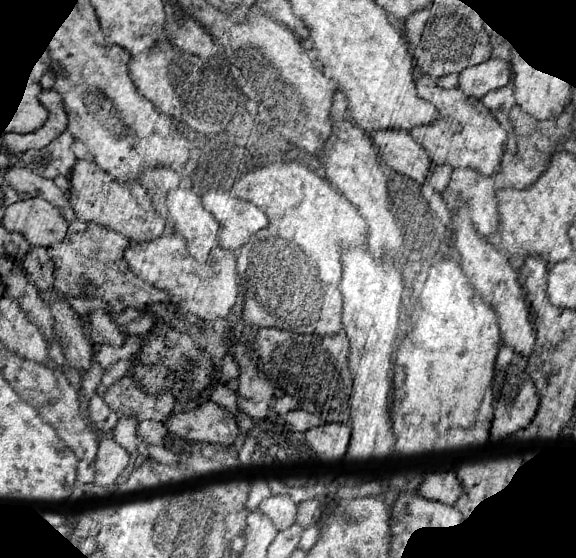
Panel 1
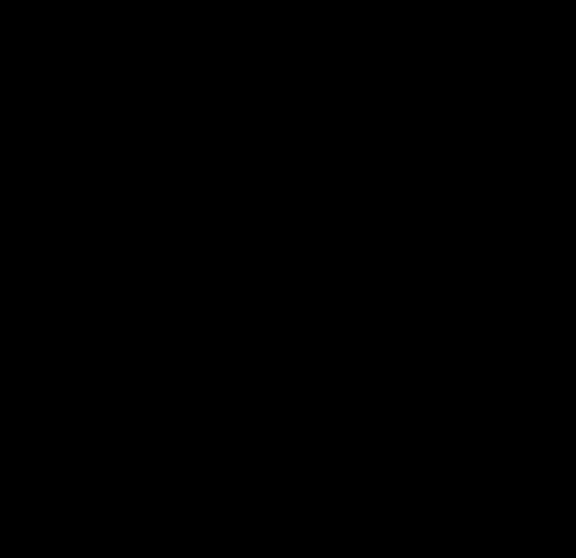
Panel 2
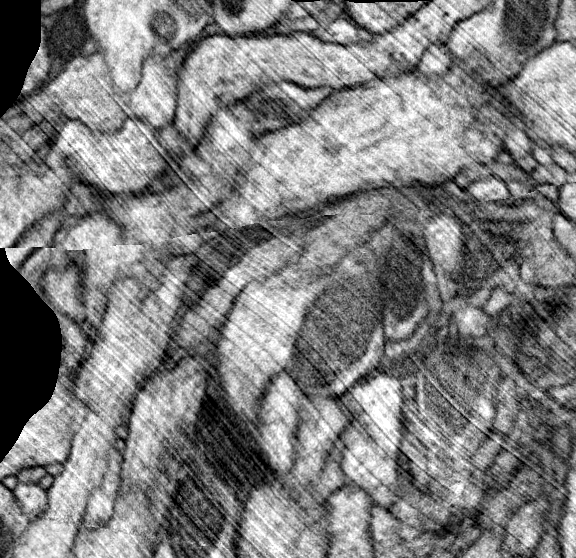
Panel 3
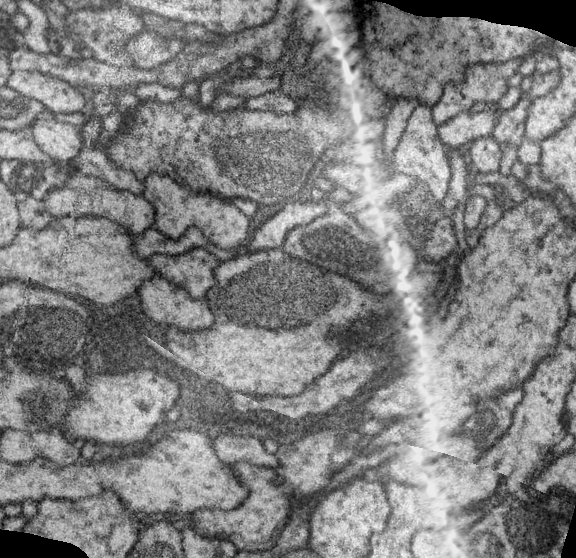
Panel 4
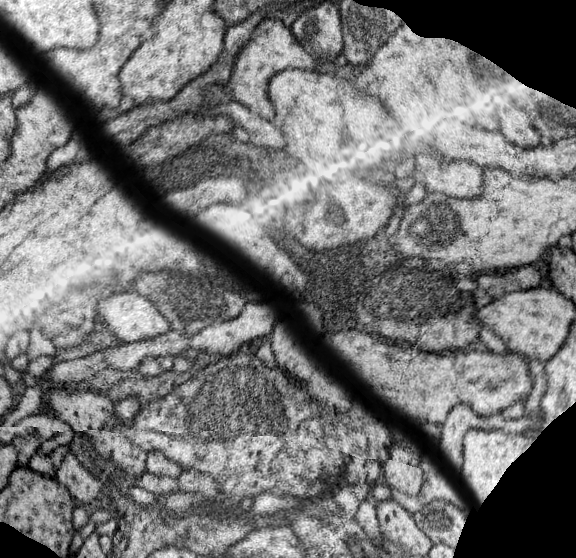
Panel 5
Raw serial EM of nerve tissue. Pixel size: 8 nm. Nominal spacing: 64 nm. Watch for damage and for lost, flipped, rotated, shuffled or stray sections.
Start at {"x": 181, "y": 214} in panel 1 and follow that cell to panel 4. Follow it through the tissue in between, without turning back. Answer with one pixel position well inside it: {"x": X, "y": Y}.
{"x": 193, "y": 272}

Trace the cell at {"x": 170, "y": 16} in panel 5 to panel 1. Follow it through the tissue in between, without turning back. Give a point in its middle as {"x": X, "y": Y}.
{"x": 534, "y": 220}

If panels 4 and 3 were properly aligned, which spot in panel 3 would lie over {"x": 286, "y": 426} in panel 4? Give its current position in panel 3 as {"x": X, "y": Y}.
{"x": 218, "y": 253}

